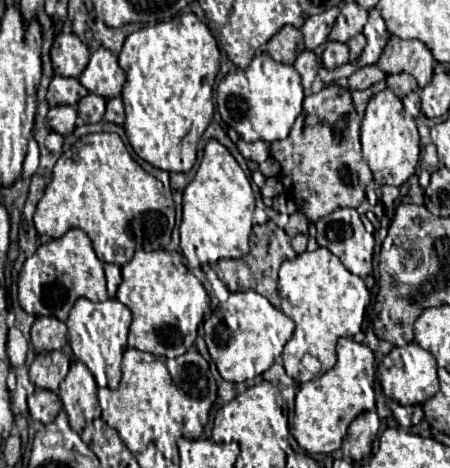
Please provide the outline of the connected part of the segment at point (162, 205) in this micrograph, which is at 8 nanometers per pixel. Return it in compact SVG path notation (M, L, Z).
M99 132L81 136L61 154L33 222L37 232L49 238L59 238L69 228L81 228L91 238L101 262L123 266L137 248L159 250L169 244L175 206L163 196L163 184L131 158L119 134Z

